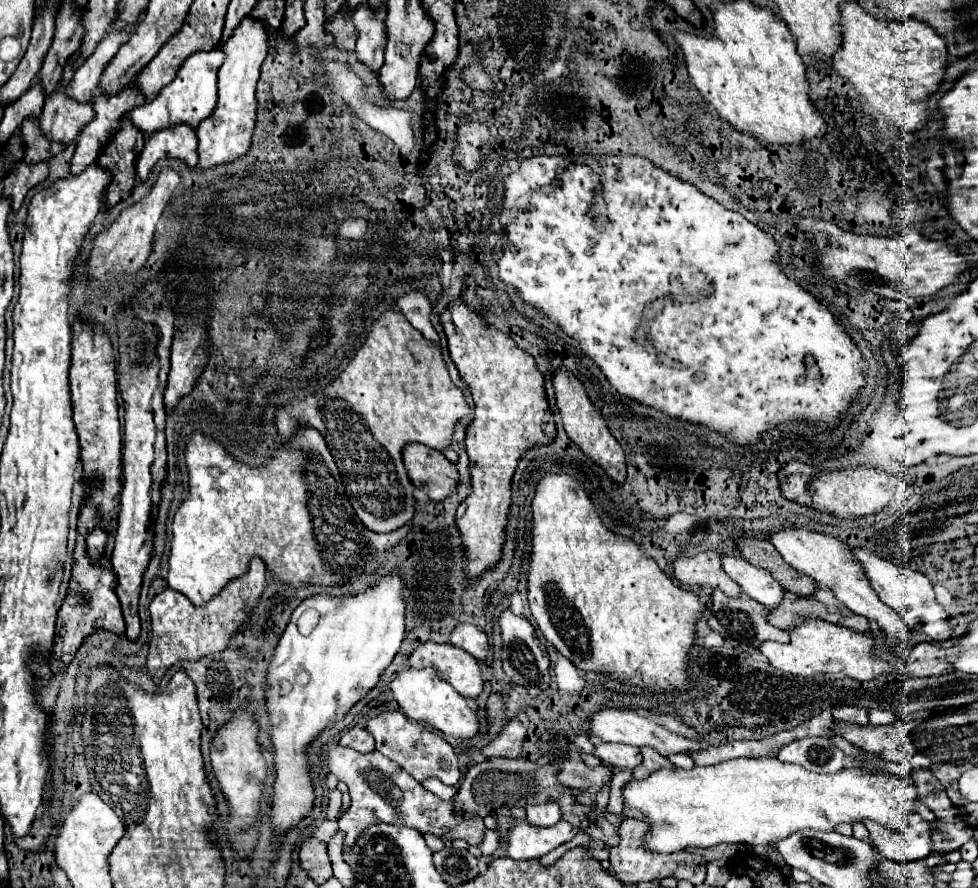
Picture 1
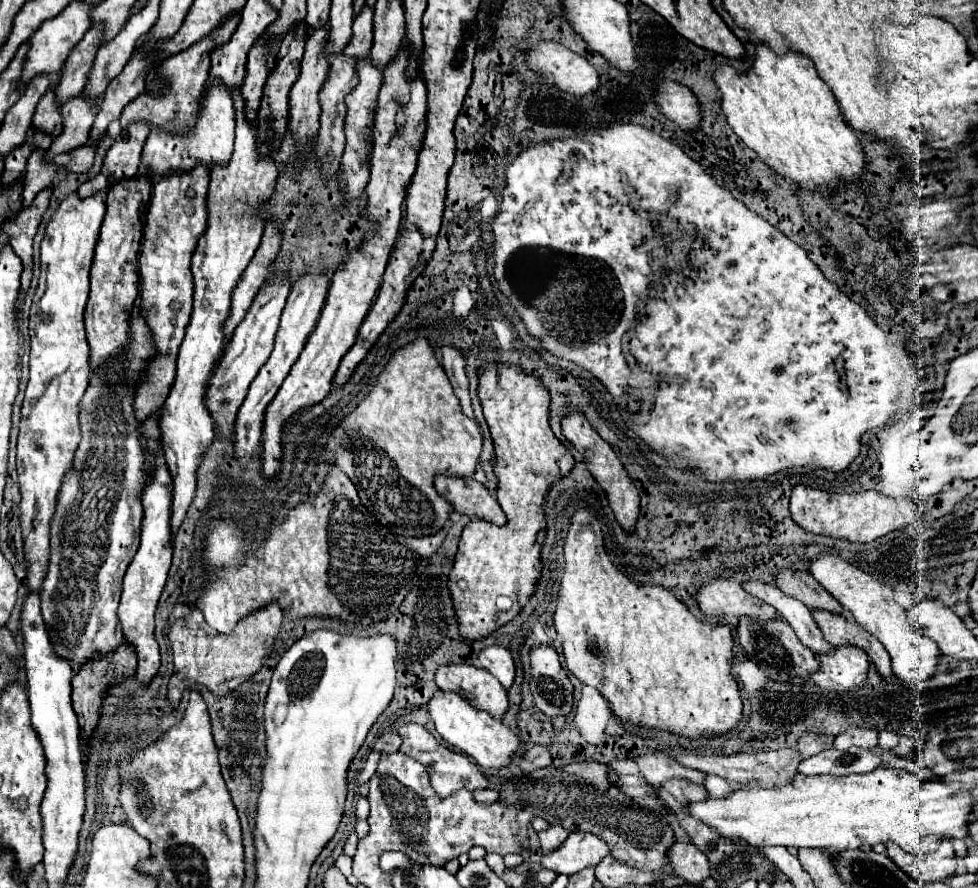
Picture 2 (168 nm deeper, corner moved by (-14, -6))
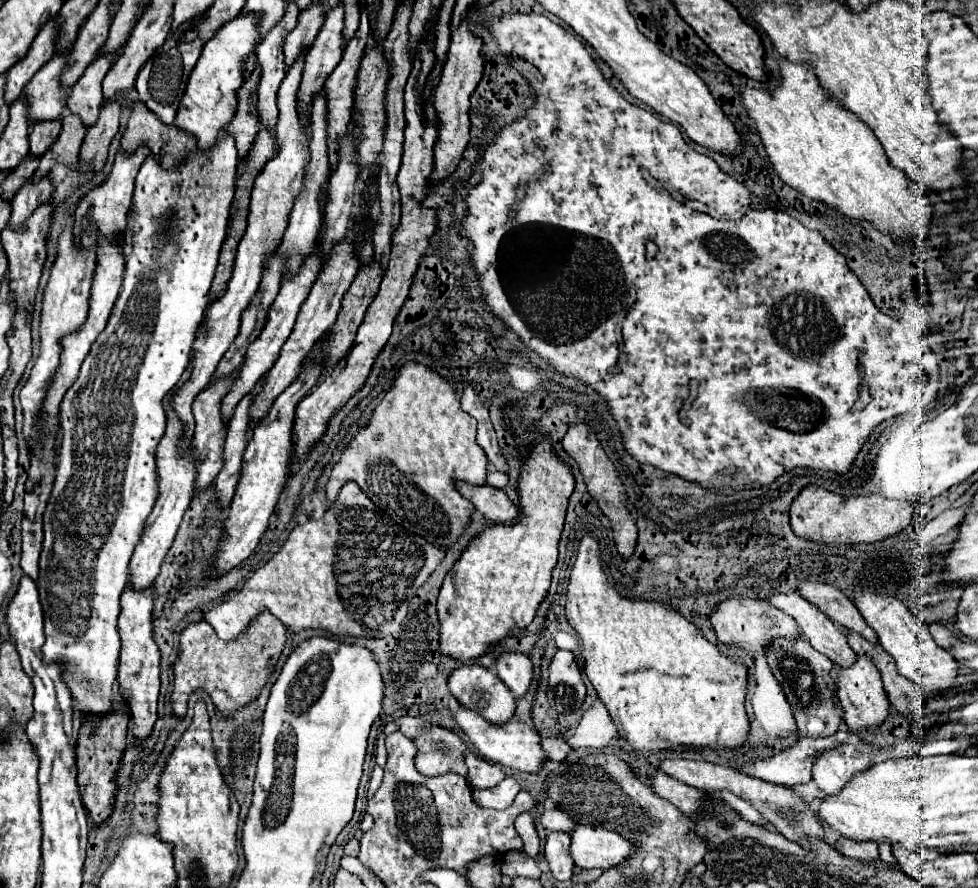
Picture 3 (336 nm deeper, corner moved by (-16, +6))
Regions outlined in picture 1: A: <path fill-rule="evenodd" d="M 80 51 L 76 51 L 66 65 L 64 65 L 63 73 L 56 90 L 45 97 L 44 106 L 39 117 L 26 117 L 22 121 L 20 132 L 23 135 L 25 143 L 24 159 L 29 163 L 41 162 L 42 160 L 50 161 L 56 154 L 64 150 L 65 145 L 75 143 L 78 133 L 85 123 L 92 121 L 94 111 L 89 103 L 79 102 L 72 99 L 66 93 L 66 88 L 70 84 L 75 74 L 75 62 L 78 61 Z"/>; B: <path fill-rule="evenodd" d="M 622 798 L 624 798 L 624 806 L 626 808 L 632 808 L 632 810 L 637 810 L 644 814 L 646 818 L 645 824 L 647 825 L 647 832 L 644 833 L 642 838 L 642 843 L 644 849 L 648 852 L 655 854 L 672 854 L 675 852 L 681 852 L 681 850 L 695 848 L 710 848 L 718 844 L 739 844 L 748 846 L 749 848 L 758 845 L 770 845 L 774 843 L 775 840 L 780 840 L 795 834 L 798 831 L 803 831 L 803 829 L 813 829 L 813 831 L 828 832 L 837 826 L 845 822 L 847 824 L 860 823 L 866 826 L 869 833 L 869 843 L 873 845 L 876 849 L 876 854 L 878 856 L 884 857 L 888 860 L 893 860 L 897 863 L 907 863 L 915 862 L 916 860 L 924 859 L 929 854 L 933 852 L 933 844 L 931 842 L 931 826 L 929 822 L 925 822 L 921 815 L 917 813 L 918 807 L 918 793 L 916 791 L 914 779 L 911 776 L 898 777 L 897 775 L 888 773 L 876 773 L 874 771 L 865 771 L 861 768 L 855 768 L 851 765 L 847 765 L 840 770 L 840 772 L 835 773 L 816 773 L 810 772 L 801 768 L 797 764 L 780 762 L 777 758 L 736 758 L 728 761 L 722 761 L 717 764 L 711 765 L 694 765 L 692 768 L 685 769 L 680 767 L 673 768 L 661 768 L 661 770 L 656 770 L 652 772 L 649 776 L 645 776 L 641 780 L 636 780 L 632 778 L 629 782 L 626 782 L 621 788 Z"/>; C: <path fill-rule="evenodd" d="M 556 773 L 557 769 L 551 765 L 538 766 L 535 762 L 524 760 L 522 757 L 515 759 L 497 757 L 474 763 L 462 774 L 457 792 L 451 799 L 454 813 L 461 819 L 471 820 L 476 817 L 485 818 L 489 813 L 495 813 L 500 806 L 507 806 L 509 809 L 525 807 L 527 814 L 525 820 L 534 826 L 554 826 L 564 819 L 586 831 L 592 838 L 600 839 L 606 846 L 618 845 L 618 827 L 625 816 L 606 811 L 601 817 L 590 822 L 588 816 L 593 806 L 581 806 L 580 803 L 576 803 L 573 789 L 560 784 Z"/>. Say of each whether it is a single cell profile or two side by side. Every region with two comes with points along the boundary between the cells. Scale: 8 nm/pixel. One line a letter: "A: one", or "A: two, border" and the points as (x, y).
A: two, border (39, 117), (41, 130), (50, 139), (61, 141), (65, 144)
B: two, border (916, 813), (912, 812), (906, 818), (903, 831), (890, 830), (869, 818), (861, 820)
C: two, border (524, 806), (553, 799), (559, 805), (561, 818)

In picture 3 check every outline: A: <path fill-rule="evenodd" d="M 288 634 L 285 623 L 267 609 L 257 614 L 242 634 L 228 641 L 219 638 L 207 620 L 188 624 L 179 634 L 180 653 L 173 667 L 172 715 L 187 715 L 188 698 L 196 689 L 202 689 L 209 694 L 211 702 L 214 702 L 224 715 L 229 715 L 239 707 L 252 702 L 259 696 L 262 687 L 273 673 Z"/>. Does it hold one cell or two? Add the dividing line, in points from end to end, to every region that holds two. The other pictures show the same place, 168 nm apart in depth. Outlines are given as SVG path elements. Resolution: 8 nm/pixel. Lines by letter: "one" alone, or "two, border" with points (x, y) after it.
A: one

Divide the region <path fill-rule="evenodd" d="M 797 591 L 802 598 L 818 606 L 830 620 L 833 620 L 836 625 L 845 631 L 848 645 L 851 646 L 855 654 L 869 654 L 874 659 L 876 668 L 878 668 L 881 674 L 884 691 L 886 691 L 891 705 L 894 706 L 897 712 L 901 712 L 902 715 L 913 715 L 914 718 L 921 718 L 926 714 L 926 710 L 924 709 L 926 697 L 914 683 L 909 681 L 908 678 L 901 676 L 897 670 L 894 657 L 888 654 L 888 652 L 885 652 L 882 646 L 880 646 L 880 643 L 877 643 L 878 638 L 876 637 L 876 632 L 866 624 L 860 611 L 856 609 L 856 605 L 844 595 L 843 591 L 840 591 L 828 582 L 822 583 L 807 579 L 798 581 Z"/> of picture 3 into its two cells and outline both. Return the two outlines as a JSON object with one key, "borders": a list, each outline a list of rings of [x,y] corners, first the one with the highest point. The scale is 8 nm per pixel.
{"borders":[[[[801,579],[797,583],[797,591],[807,602],[818,606],[841,629],[855,630],[865,640],[877,643],[876,632],[866,624],[856,605],[834,585]]],[[[845,629],[844,631],[848,645],[851,646],[855,654],[869,654],[874,659],[876,668],[881,674],[884,691],[886,691],[894,709],[901,712],[902,715],[913,715],[914,718],[923,717],[926,714],[924,709],[926,697],[914,683],[901,676],[897,670],[894,657],[885,652],[880,643],[865,640],[855,630]]]]}

